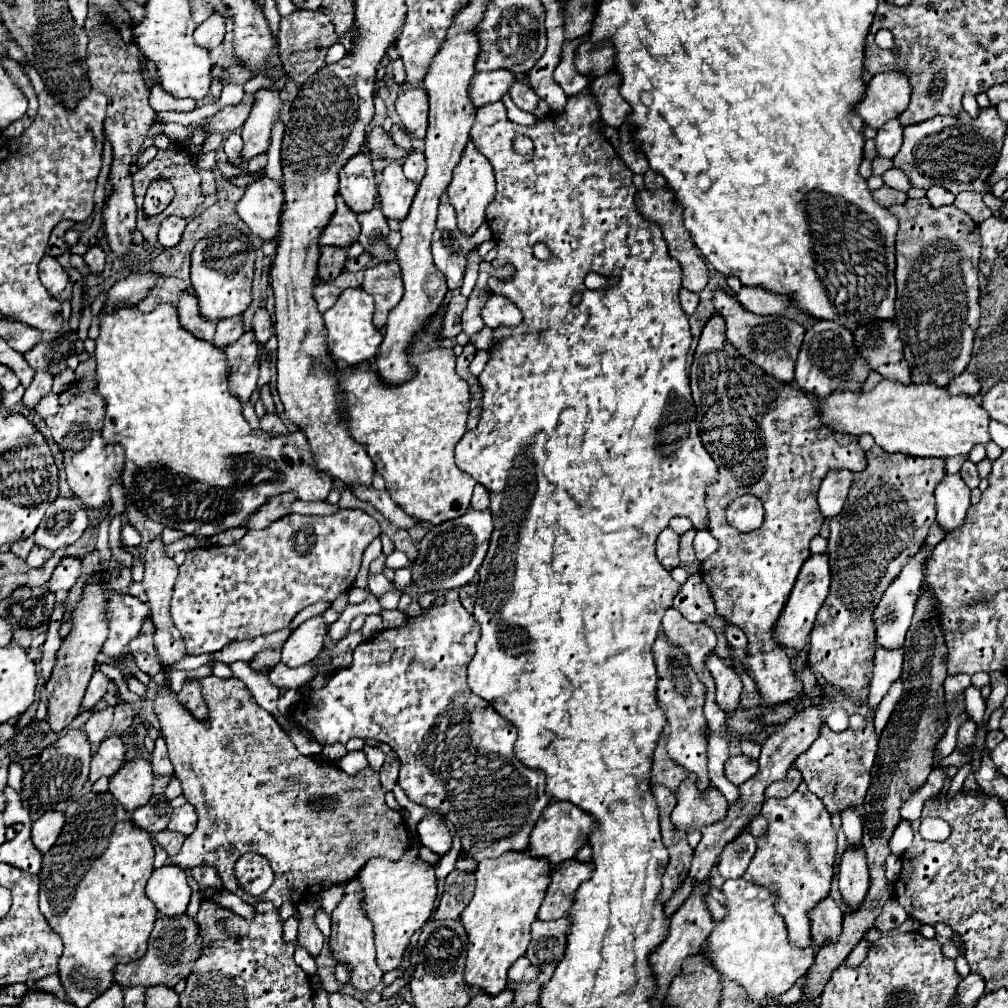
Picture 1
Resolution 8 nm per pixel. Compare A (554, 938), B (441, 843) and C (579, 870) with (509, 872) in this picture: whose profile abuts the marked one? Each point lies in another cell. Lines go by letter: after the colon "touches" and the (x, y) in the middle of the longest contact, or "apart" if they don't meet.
A: touches (531, 936)
B: apart
C: touches (545, 892)

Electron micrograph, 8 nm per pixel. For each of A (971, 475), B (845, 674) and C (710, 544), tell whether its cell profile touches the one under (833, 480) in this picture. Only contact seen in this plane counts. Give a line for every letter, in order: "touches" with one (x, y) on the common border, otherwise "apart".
A: apart
B: touches (846, 497)
C: apart

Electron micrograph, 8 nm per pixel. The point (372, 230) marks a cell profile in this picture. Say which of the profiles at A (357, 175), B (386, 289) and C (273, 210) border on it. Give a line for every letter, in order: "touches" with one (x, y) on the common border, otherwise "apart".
A: touches (368, 211)
B: touches (384, 261)
C: apart

